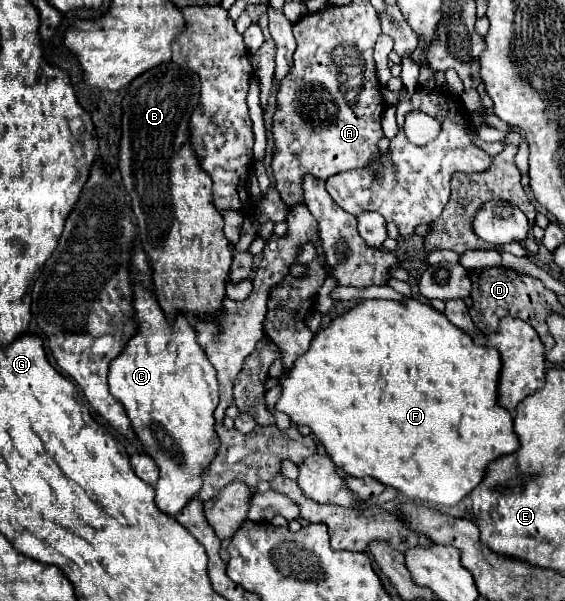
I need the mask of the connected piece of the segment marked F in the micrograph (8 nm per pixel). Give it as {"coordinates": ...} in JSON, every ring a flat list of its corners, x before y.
{"coordinates":[[404,298,404,302,362,300,352,310,348,310,342,316,338,316,336,320,332,320,332,324,326,330,318,332,310,344,310,350,300,360,296,360,294,370,290,370,286,374,286,378,280,378,282,396,276,404,276,410,286,412,292,418,292,422,298,426,302,426,302,424,310,426,314,436,324,444,332,462,338,468,342,468,346,474,356,476,356,478,372,476,380,484,392,486,400,494,404,494,406,498,412,498,412,500,432,502,432,504,440,504,440,506,454,506,484,480,488,464,492,460,496,460,504,454,512,454,520,446,520,440,512,430,510,412,498,404,500,368,502,368,502,360,500,360,498,350,478,346,466,332,462,332,460,328,454,328,454,324,450,324,442,312,434,310,428,304,422,304,414,298]]}

